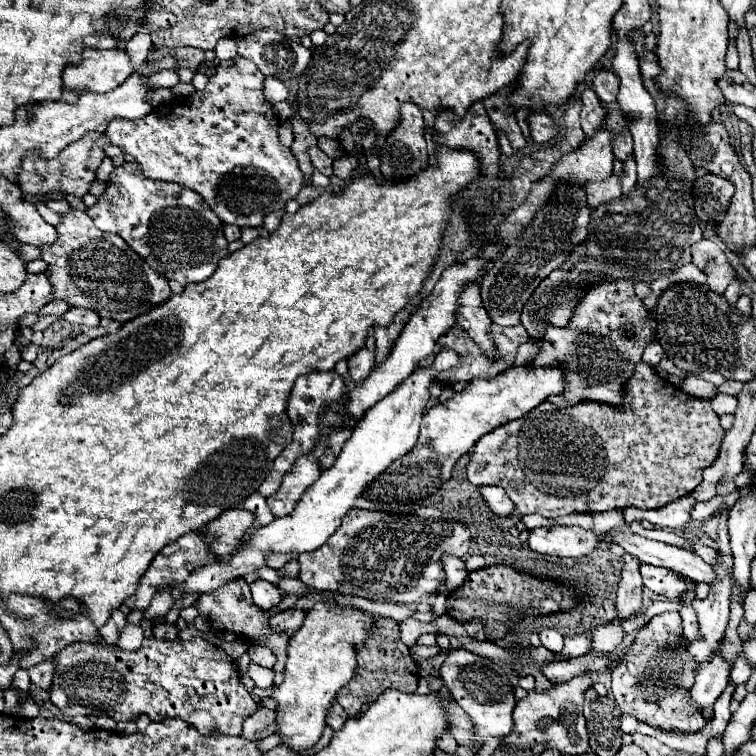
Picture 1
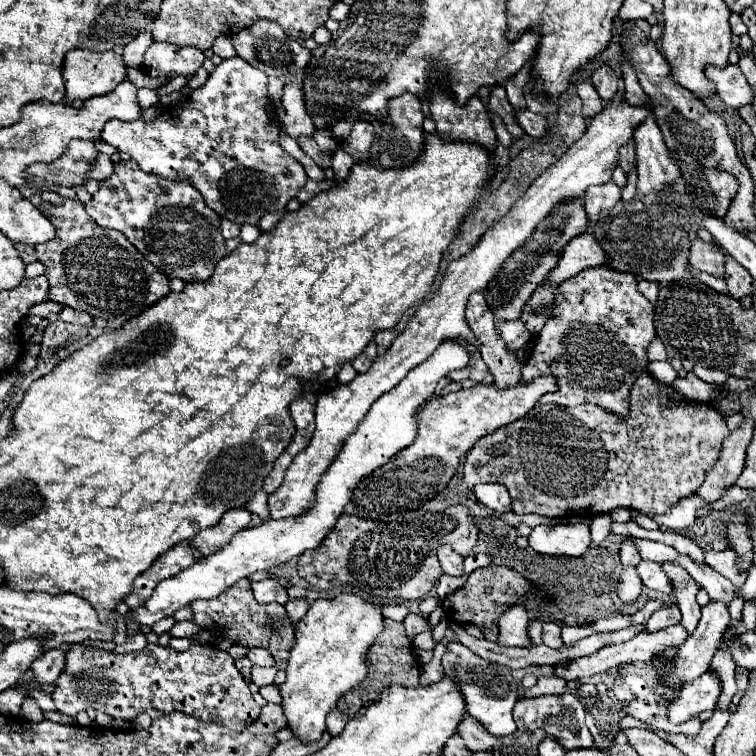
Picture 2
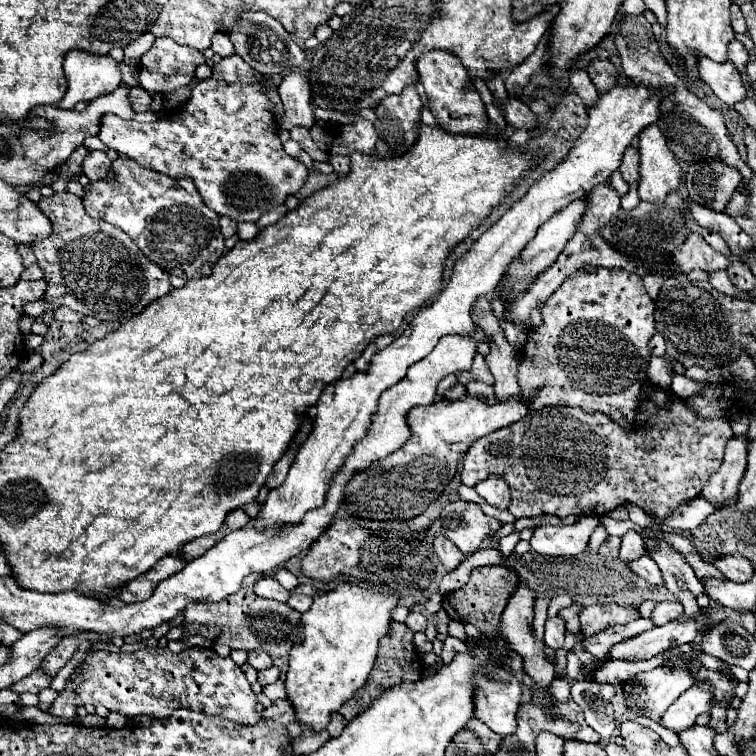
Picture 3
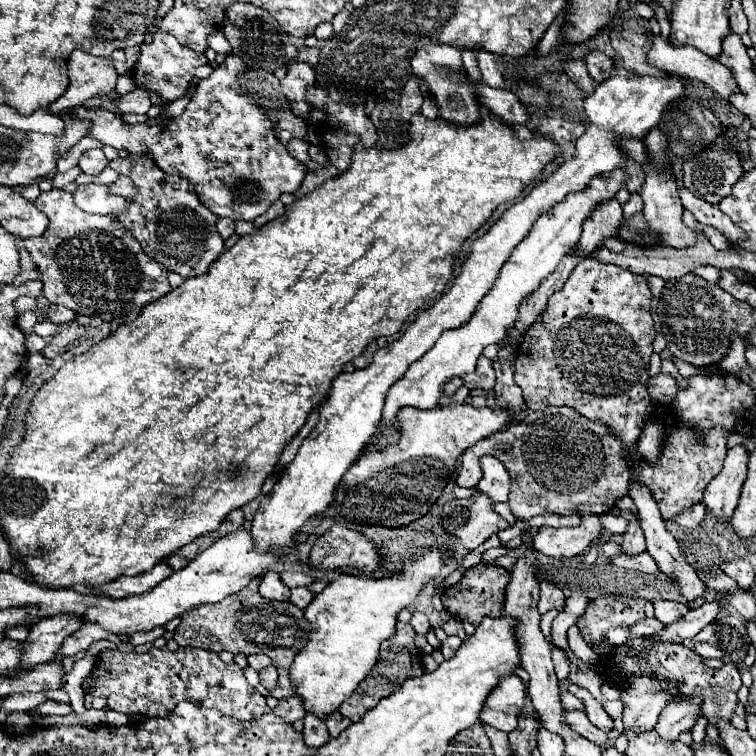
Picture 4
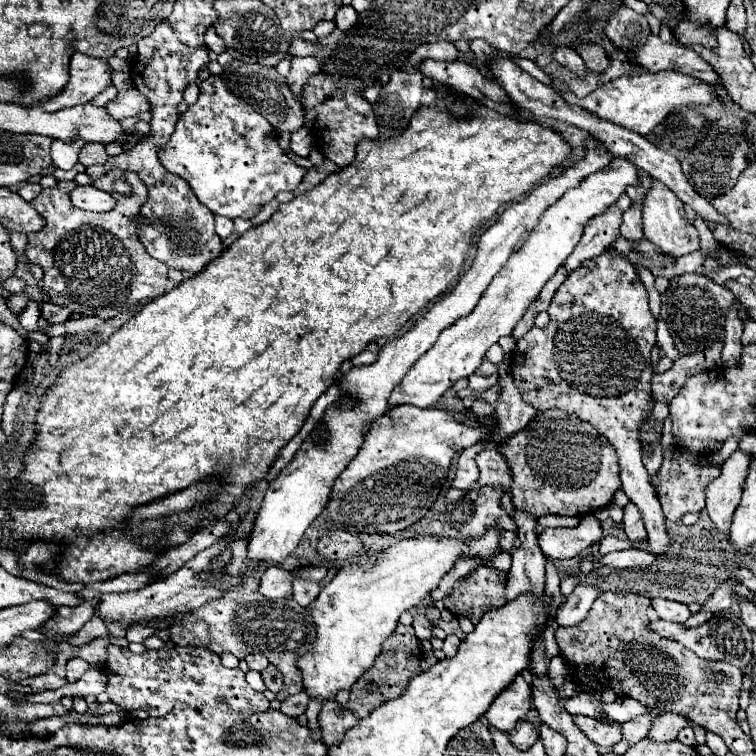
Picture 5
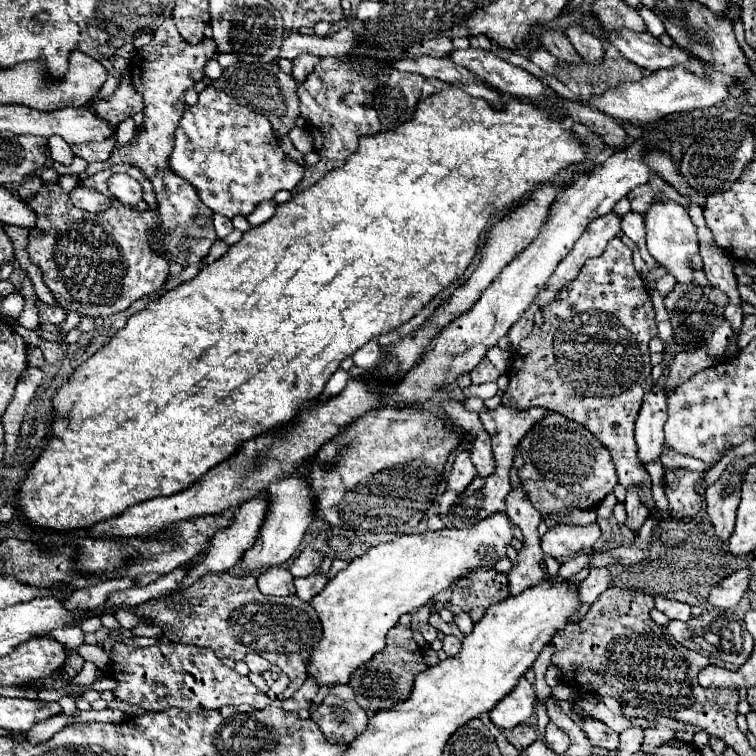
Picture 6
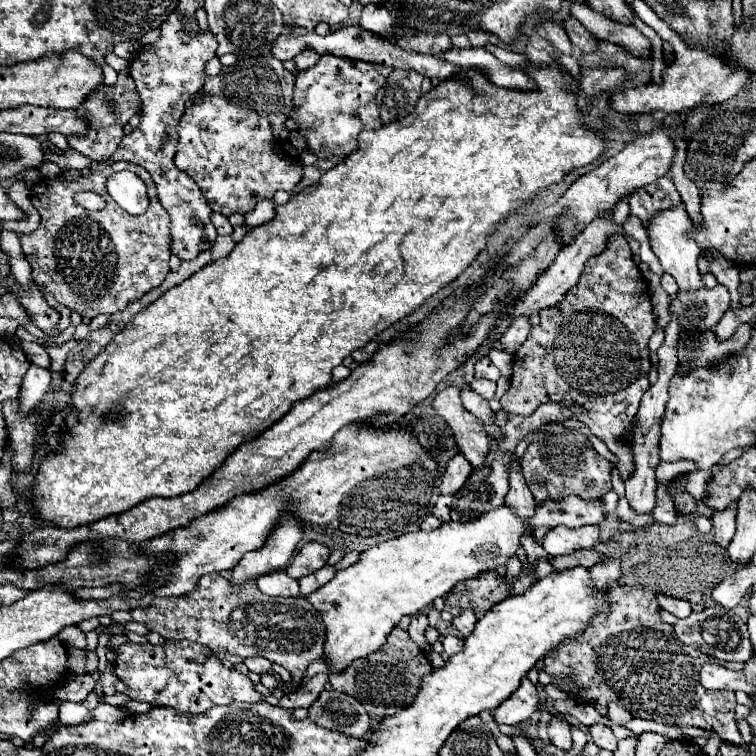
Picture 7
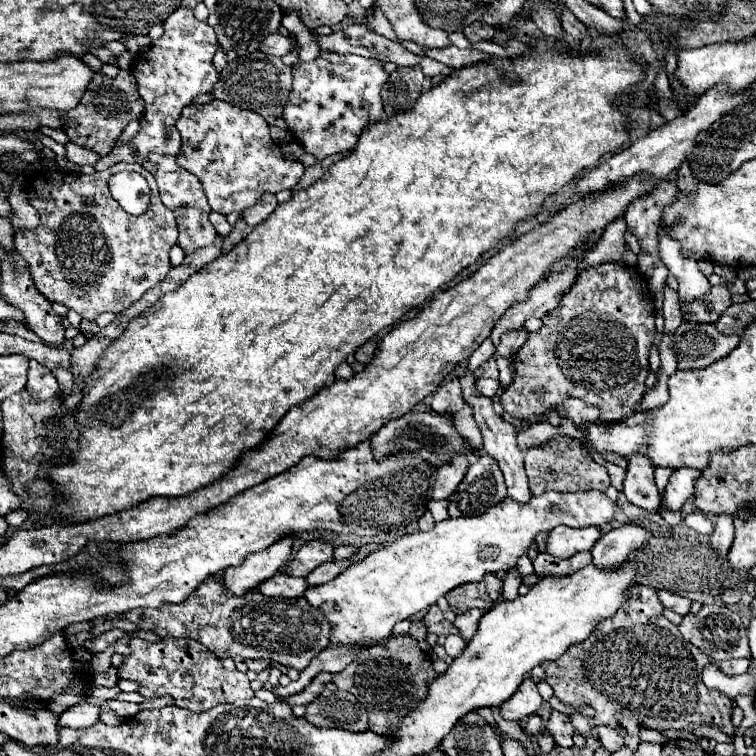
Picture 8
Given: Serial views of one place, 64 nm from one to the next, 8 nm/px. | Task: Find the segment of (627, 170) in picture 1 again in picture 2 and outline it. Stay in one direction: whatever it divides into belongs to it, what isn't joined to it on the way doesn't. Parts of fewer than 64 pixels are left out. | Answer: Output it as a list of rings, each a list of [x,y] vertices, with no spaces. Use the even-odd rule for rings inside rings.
[[[632,168],[632,172],[628,172],[628,178],[626,178],[626,186],[622,188],[622,200],[630,202],[636,194],[636,168]]]

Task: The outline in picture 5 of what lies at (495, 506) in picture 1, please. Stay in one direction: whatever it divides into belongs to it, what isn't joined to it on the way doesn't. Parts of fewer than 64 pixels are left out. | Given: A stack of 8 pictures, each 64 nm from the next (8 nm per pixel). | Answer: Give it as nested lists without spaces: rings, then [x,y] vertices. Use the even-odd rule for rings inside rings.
[[[488,436],[484,442],[488,448],[482,450],[476,456],[476,464],[480,468],[480,486],[492,486],[492,488],[502,488],[502,492],[508,492],[512,486],[512,474],[508,470],[508,464],[504,462],[504,458],[494,450],[492,438]]]

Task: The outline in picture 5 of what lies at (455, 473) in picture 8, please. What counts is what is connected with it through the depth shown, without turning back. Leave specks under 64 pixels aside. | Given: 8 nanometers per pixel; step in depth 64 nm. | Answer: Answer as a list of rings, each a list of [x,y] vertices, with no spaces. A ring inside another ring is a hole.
[[[478,442],[466,450],[462,450],[460,454],[460,460],[458,460],[458,472],[456,472],[456,478],[452,482],[454,488],[460,488],[460,490],[470,490],[474,488],[474,484],[478,482],[478,468],[476,468],[476,462],[474,462],[474,456],[484,450],[484,444]]]

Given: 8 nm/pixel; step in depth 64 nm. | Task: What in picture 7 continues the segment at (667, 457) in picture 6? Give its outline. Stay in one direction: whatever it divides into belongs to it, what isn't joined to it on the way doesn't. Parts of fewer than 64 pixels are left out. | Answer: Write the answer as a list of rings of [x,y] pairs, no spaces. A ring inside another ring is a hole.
[[[678,460],[678,462],[660,462],[656,468],[656,478],[660,484],[668,484],[670,478],[676,478],[684,472],[692,472],[696,470],[696,464],[692,464],[690,460]]]

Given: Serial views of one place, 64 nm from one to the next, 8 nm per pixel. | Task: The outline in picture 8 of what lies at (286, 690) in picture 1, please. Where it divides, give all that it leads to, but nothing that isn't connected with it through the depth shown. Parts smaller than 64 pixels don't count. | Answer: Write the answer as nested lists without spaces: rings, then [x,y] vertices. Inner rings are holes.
[[[598,490],[566,494],[546,492],[532,498],[528,504],[504,498],[482,516],[448,518],[428,532],[416,530],[380,546],[364,560],[348,566],[334,580],[308,588],[304,596],[314,608],[322,608],[326,620],[332,624],[330,644],[358,652],[388,638],[396,622],[430,608],[452,588],[466,582],[480,582],[486,574],[512,568],[516,560],[528,552],[538,532],[552,530],[560,524],[570,528],[604,526],[612,520],[616,508],[618,506]]]

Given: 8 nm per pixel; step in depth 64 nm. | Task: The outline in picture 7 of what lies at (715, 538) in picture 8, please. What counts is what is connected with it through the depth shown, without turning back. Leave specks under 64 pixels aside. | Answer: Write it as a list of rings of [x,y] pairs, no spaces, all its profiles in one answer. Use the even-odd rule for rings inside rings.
[[[736,502],[728,504],[726,512],[712,512],[712,524],[714,524],[714,540],[722,548],[726,548],[736,532]]]

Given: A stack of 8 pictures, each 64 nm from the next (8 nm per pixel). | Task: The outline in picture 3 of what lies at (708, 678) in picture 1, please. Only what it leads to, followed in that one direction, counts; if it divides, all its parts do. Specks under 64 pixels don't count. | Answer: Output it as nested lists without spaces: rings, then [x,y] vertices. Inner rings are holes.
[[[694,684],[684,694],[678,696],[674,704],[662,716],[662,724],[672,732],[682,732],[696,722],[696,716],[702,712],[710,712],[712,708],[712,686],[710,684]]]

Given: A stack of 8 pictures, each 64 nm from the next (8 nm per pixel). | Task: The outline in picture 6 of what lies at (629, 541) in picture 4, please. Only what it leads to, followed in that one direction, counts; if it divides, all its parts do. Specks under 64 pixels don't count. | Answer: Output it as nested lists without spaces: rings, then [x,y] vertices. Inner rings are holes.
[[[636,488],[628,490],[628,494],[626,494],[626,504],[624,504],[624,506],[626,506],[626,516],[628,516],[626,522],[624,522],[624,526],[630,528],[634,534],[638,534],[640,526],[642,526],[644,520],[648,518],[648,508],[642,506]]]

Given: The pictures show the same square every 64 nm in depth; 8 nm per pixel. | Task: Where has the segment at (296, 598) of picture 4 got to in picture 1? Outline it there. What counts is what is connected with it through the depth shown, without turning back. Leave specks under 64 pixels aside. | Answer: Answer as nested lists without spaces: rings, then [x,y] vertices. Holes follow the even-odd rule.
[[[284,610],[284,612],[274,614],[270,618],[270,628],[274,632],[278,632],[278,634],[292,636],[302,626],[302,620],[304,620],[304,612],[302,610]]]

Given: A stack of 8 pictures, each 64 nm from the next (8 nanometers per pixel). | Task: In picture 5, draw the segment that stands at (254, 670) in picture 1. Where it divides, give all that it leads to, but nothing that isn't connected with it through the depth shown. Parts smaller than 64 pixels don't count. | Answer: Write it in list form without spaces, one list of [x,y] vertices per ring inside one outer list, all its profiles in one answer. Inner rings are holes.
[[[268,666],[268,668],[264,668],[262,672],[262,680],[264,680],[264,684],[266,684],[266,688],[270,690],[270,692],[280,692],[282,690],[282,674],[278,672],[278,668],[276,666]]]

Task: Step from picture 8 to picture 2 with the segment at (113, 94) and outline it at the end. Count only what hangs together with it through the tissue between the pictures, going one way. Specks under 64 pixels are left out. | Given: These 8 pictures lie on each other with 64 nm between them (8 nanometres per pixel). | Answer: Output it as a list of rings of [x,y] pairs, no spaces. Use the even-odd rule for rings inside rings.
[[[140,88],[138,90],[138,100],[142,108],[150,108],[150,106],[158,106],[160,104],[160,96],[156,90],[148,90],[148,88]],[[100,154],[100,156],[96,158],[94,168],[90,170],[90,178],[94,178],[94,180],[102,182],[102,180],[106,180],[106,178],[108,178],[112,172],[114,172],[114,164],[112,164],[112,160],[110,160],[108,156]]]

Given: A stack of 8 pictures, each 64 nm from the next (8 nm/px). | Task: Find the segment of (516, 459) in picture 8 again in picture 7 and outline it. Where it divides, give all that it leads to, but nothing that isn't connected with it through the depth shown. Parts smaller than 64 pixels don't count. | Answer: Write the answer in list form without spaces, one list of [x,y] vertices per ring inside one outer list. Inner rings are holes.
[[[464,388],[462,390],[462,404],[468,412],[472,412],[476,418],[480,418],[484,422],[484,428],[488,432],[490,438],[494,438],[496,434],[500,434],[500,430],[492,424],[492,418],[494,418],[494,412],[490,410],[488,406],[488,400],[484,400],[482,396],[478,396],[474,390],[470,388]],[[512,462],[512,468],[510,468],[510,492],[506,494],[506,504],[508,508],[512,508],[512,512],[516,512],[516,516],[524,520],[532,516],[532,512],[536,512],[534,498],[526,486],[524,476],[520,474],[520,464],[516,462]]]

